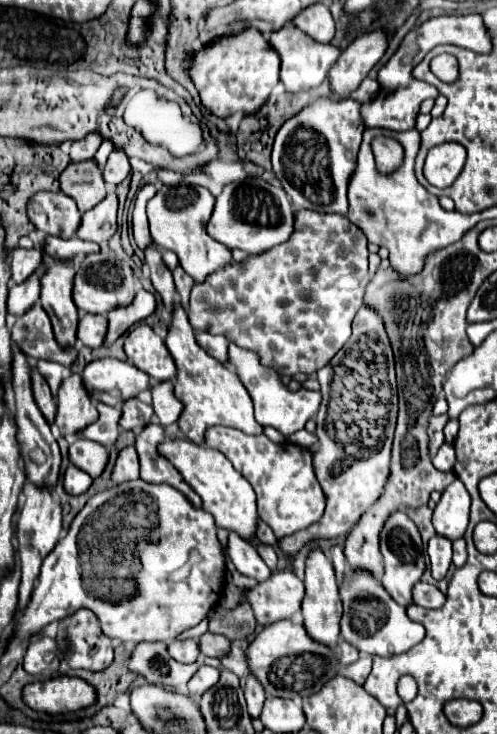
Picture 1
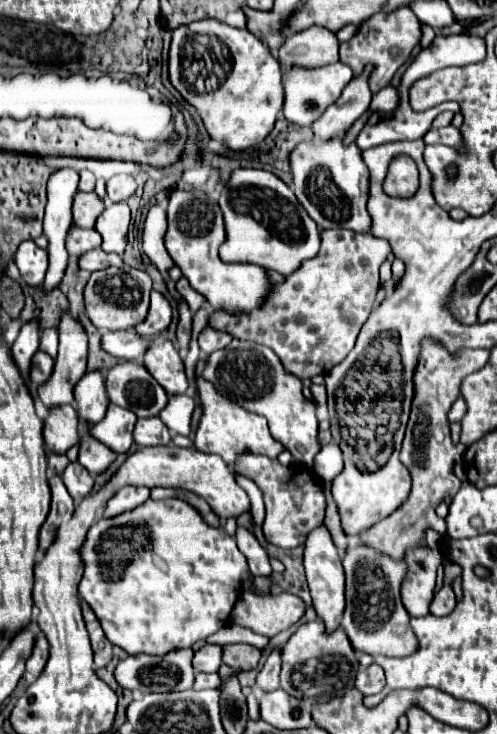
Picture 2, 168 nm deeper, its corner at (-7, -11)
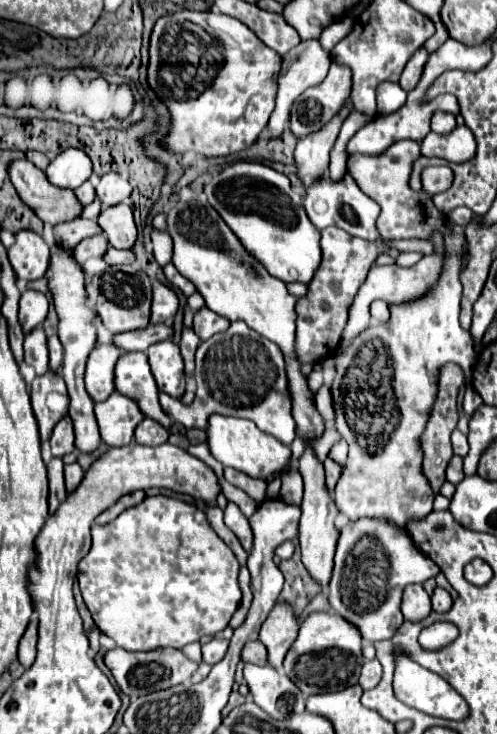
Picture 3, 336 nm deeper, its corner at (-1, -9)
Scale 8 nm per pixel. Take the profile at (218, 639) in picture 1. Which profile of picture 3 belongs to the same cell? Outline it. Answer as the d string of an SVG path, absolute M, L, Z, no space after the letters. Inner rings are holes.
M250 641L242 649L242 661L244 663L254 663L254 665L266 665L268 663L268 651L260 641Z

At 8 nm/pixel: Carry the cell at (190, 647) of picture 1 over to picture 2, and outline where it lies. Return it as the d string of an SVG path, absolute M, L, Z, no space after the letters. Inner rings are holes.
M204 645L202 649L198 649L194 653L194 669L202 671L202 673L216 673L222 665L222 647L220 645Z

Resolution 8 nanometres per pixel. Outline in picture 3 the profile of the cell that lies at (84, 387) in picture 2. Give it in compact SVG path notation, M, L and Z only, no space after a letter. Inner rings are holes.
M102 343L96 345L88 357L86 365L86 391L90 397L100 403L106 401L112 391L116 389L114 385L114 367L120 357L120 349L112 343Z

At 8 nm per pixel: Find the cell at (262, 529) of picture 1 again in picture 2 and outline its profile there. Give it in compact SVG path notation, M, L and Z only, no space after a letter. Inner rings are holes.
M238 477L238 485L244 487L244 491L248 493L250 497L250 503L252 503L252 517L254 517L254 523L262 529L262 523L264 523L264 501L262 501L262 493L260 489L254 485L254 481L246 479L246 477Z

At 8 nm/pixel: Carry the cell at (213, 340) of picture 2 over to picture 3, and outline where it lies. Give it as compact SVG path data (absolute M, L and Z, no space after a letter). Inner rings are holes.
M202 307L200 311L194 313L194 333L206 341L210 339L214 333L220 333L220 331L226 331L230 325L228 319L212 313L212 309L208 307Z

